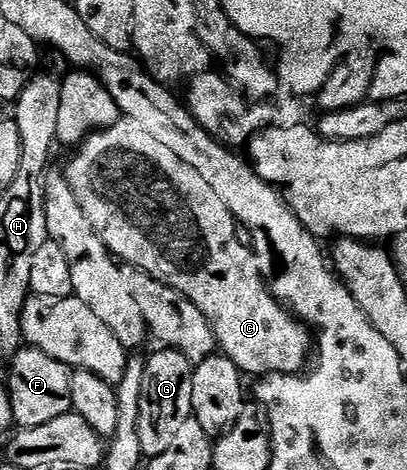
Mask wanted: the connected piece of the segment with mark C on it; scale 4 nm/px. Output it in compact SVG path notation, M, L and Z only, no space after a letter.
M119 119L114 125L109 125L106 129L100 129L96 133L90 134L75 153L78 154L67 163L66 169L64 168L66 186L70 188L76 203L82 208L82 214L88 219L92 231L96 231L96 235L106 244L107 249L115 258L121 259L123 257L127 261L125 263L127 266L143 269L148 275L152 275L152 279L172 287L177 293L184 295L192 303L196 303L196 307L200 309L204 319L212 327L217 348L229 361L236 363L236 367L243 374L301 374L303 372L302 364L306 361L306 352L309 349L311 352L312 349L311 330L275 299L268 288L267 278L265 276L262 278L263 270L255 258L253 248L249 244L242 245L241 239L238 238L240 229L234 220L234 216L230 214L228 207L224 207L224 203L220 203L220 195L216 195L216 191L212 191L212 187L208 187L208 183L204 183L204 179L200 179L198 172L192 171L192 167L188 167L188 163L184 163L184 159L179 159L169 147L164 147L158 140L152 139L152 135L147 135L137 123L125 119Z

